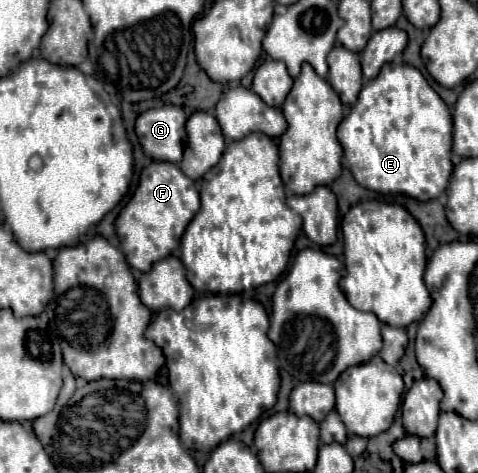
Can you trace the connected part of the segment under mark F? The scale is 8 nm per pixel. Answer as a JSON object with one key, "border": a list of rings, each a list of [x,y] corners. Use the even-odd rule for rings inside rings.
{"border":[[[153,161],[151,165],[143,167],[133,197],[115,219],[115,231],[121,241],[121,251],[127,263],[133,269],[145,273],[145,269],[149,269],[153,261],[171,255],[171,251],[179,245],[187,223],[197,211],[199,187],[179,169],[179,165],[167,161]]]}

